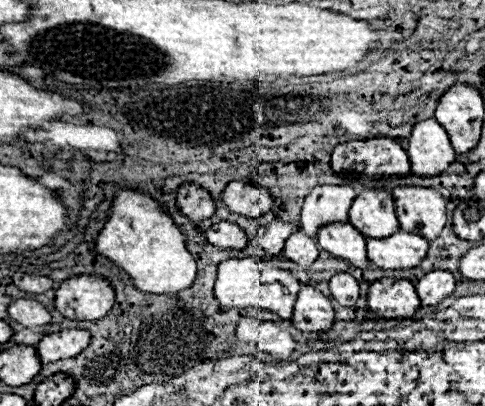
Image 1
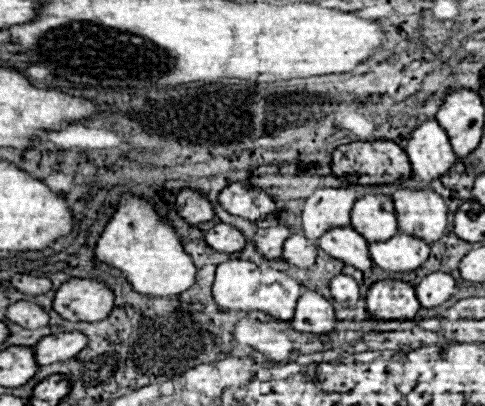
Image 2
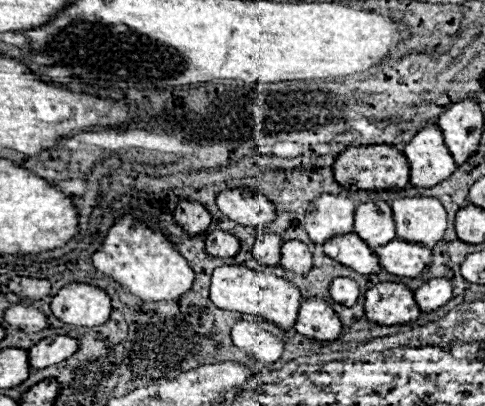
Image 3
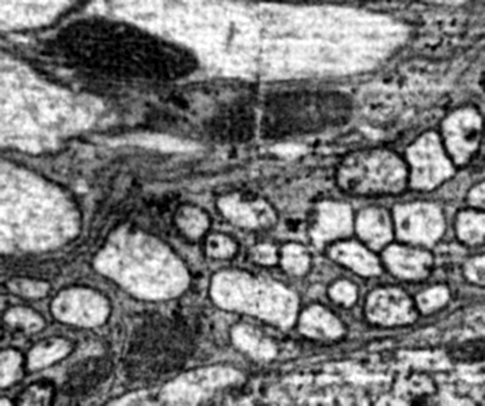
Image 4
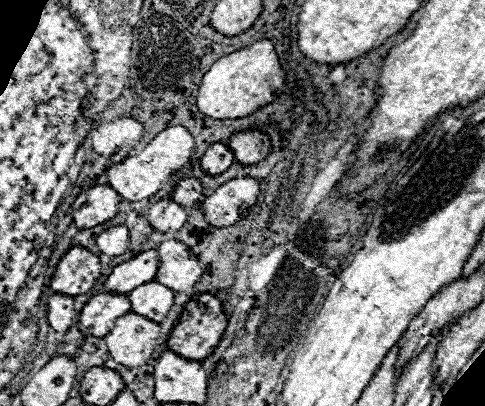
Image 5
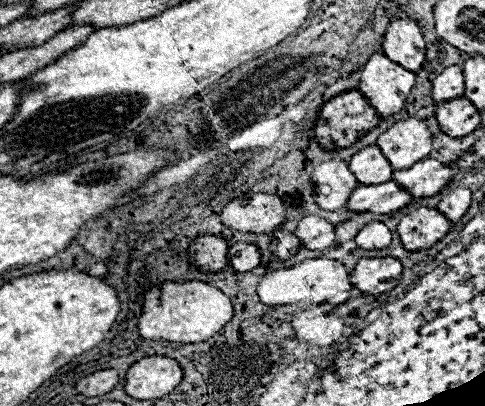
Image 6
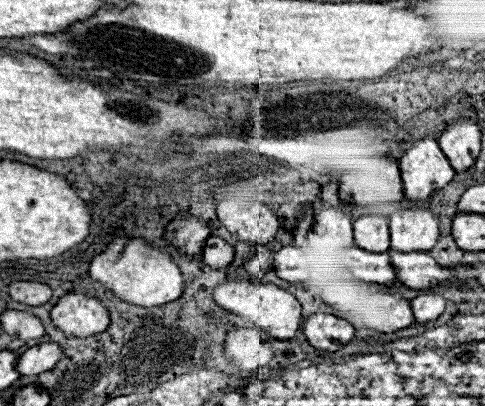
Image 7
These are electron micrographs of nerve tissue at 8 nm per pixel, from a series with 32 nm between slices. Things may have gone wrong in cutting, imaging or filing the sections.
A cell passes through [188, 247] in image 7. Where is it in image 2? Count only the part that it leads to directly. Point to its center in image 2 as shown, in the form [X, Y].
[194, 206]

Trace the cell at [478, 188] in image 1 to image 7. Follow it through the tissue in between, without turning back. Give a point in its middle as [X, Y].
[479, 199]

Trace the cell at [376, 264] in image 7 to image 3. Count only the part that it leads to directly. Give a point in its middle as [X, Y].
[353, 252]

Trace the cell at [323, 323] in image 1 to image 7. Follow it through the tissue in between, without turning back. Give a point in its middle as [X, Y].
[327, 333]

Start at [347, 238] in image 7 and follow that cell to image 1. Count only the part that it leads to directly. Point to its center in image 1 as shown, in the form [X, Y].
[327, 204]

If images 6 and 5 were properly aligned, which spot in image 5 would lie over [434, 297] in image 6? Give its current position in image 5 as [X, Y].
[30, 217]

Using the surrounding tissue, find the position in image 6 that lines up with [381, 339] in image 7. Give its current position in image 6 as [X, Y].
[429, 256]

